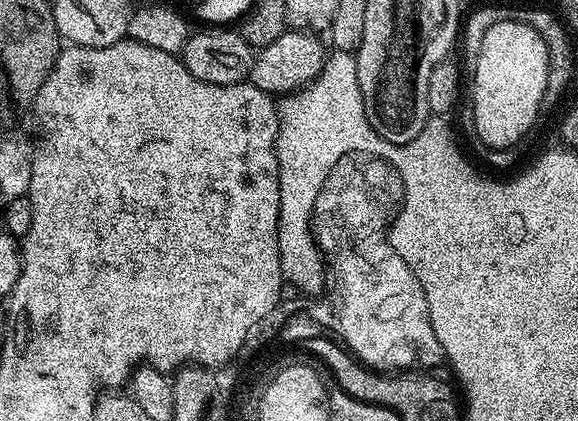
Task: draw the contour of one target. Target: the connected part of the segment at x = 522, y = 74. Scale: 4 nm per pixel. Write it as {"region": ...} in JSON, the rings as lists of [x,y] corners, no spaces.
{"region":[[[498,21],[494,25],[490,25],[490,29],[486,29],[486,37],[482,37],[482,45],[474,57],[474,63],[476,63],[476,76],[472,79],[472,123],[476,126],[476,135],[486,146],[493,147],[496,151],[502,150],[503,147],[512,147],[535,125],[536,114],[540,111],[540,102],[542,104],[545,102],[548,90],[548,50],[546,45],[538,32],[530,29],[530,25],[518,21]]]}

